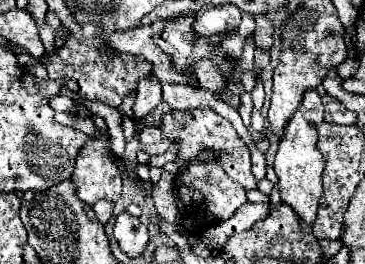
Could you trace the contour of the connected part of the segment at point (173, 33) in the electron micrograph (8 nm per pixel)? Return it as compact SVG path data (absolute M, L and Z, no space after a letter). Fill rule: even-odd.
M184 16L176 22L168 22L164 32L154 36L154 42L174 60L176 70L194 70L200 58L210 58L208 44L214 42L220 48L222 42L222 38L196 38L192 34L192 20L192 16Z

